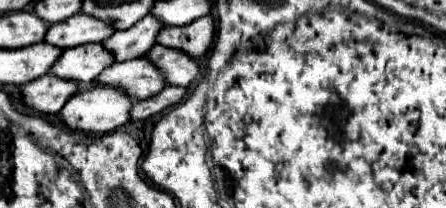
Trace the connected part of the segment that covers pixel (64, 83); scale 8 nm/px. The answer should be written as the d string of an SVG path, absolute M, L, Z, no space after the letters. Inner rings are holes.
M45 74L21 88L25 104L45 114L57 114L75 92L79 92L79 82L63 80L53 74Z

